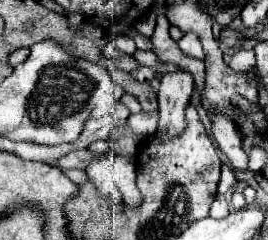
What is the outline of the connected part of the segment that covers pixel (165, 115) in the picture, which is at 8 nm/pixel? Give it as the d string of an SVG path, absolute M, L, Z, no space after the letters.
M179 68L177 72L169 72L161 76L159 88L159 132L167 132L169 136L183 132L183 112L189 104L195 80L191 72Z

